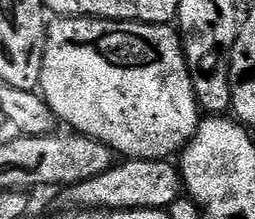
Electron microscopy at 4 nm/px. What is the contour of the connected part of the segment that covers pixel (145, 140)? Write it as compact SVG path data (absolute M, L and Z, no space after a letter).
M60 16L55 21L48 28L48 43L44 46L42 76L38 90L44 101L48 103L48 107L56 113L57 119L63 125L65 122L66 125L72 126L68 128L71 128L75 133L83 134L85 138L92 138L95 142L108 146L113 155L124 160L137 158L138 160L162 162L179 155L192 137L196 135L196 129L202 121L200 103L197 102L196 93L192 87L188 61L184 58L184 43L179 33L171 25L148 26L145 22L110 22L107 18L65 18Z

